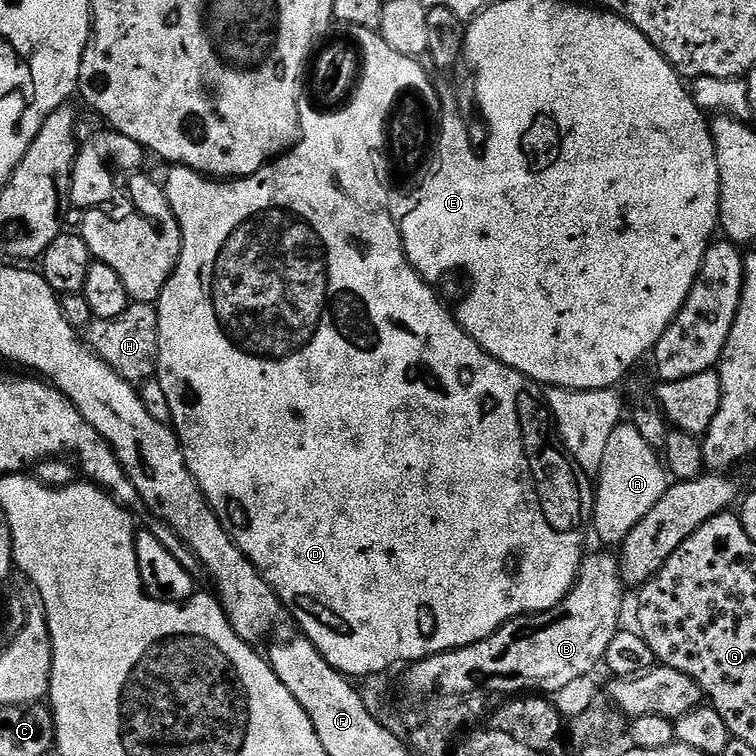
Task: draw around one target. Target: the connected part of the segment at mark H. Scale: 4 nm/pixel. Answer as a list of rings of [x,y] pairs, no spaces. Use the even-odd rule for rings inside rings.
[[[132,302],[122,314],[118,314],[118,318],[93,319],[86,329],[86,340],[97,356],[133,385],[139,386],[145,380],[151,380],[156,376],[156,355],[158,354],[156,304]]]

